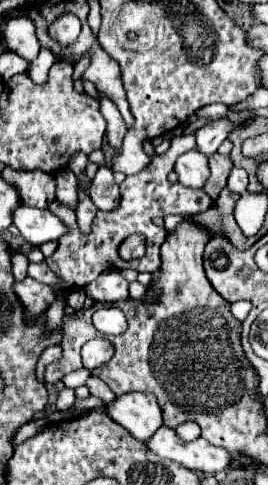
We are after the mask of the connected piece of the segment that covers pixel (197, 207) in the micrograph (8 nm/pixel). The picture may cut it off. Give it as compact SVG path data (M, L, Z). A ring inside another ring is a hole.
M179 135L171 141L171 147L155 155L151 159L151 165L143 169L143 173L131 175L121 183L121 203L117 211L99 211L95 221L93 221L93 231L89 235L83 235L77 229L75 223L75 211L69 207L53 201L49 205L49 211L53 211L63 223L69 225L69 233L59 239L57 251L49 257L49 267L53 273L57 273L63 279L65 289L75 289L75 287L85 287L89 281L101 275L105 269L135 269L135 271L149 271L155 273L159 269L159 247L167 237L167 231L161 227L155 227L151 223L153 217L163 217L163 215L183 215L183 213L205 213L213 207L213 201L207 197L203 189L187 189L185 185L173 185L167 181L169 169L173 169L175 159L185 153L187 149L195 147L195 137L193 135ZM133 233L145 235L145 255L141 259L125 261L119 257L119 245Z

